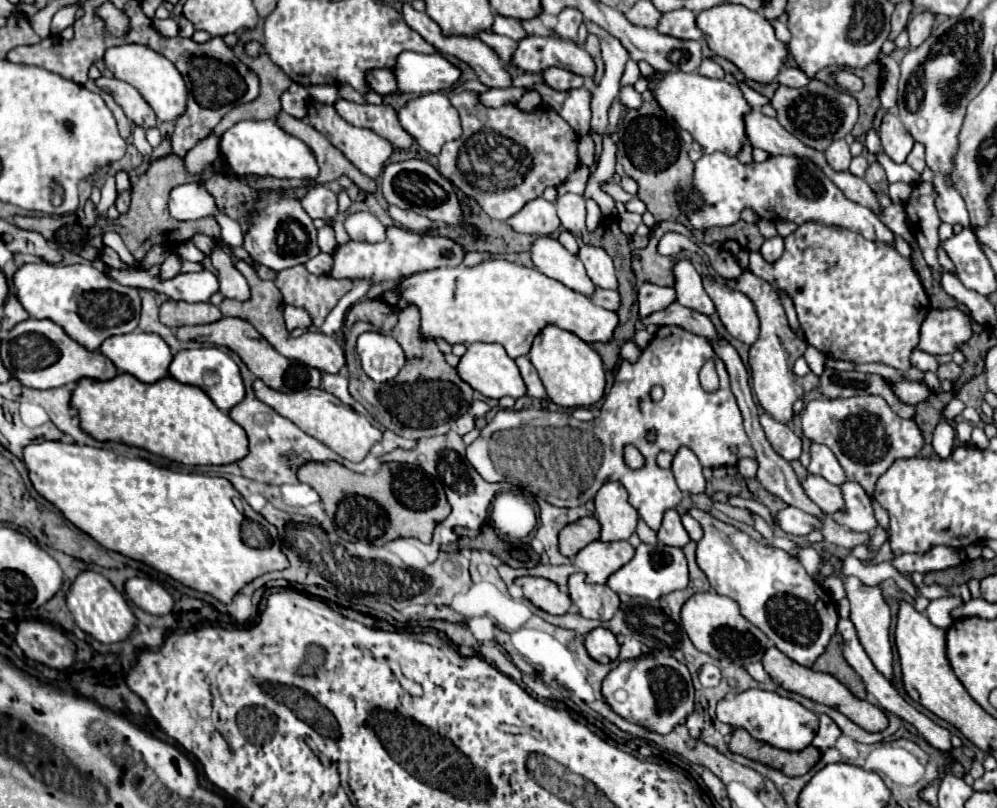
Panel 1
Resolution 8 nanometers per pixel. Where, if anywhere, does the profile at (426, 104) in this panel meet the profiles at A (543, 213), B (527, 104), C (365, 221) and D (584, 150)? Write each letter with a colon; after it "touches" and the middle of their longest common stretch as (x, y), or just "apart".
A: apart
B: apart
C: apart
D: apart

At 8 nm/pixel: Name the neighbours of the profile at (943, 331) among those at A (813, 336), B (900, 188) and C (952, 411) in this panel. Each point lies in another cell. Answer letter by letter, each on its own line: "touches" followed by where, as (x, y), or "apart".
A: touches (920, 327)
B: apart
C: apart

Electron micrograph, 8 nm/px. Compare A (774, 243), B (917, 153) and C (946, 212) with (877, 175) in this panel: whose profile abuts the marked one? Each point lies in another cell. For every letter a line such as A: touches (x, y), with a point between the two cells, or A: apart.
A: apart
B: apart
C: apart

